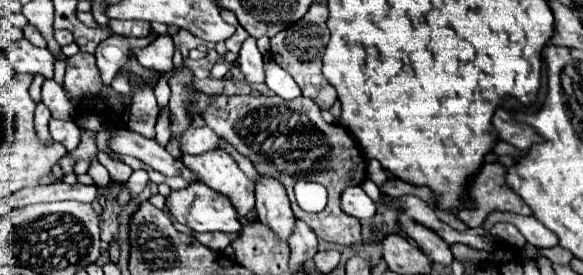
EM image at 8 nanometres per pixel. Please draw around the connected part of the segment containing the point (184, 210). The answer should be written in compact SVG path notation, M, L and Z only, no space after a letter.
M200 181L190 183L186 189L170 191L170 195L166 199L166 211L172 219L188 225L194 231L224 231L224 233L238 233L240 231L240 223L236 219L236 211L232 207L230 199Z

